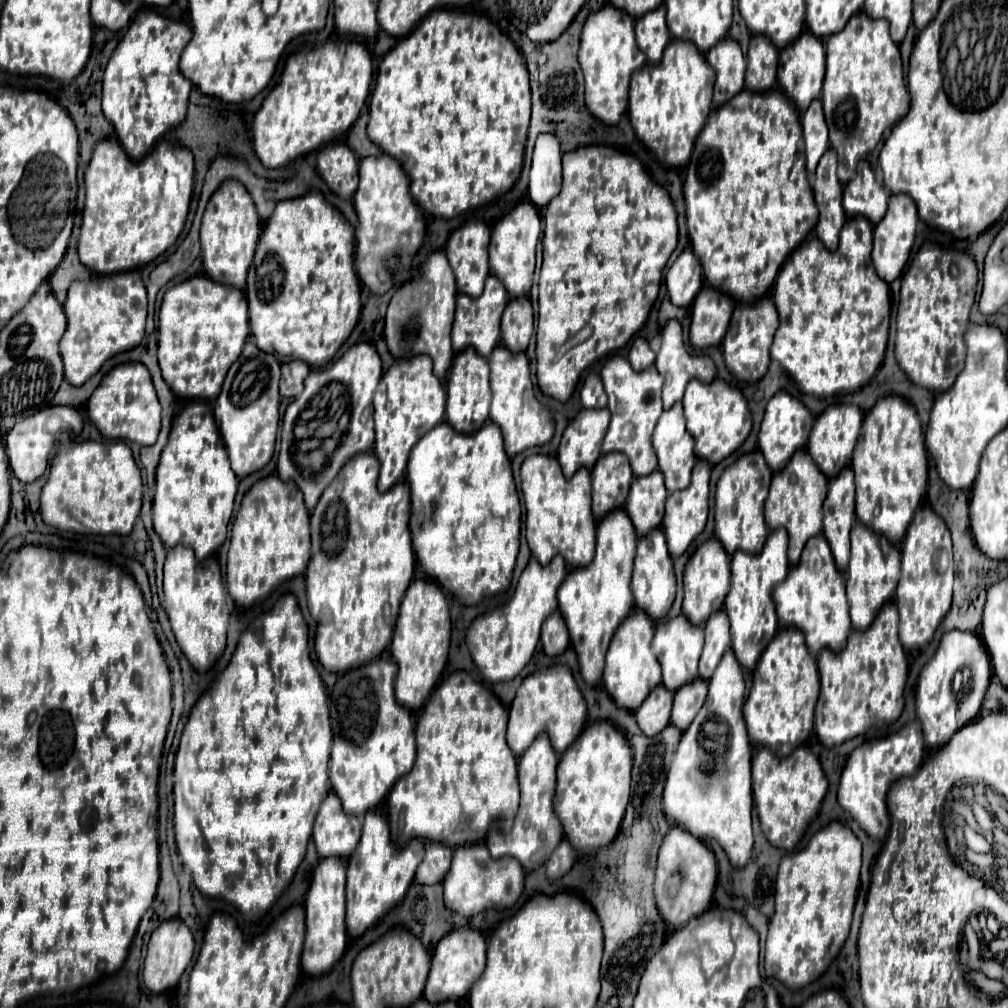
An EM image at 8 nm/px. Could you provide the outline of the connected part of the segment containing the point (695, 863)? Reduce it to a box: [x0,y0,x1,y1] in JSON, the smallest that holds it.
[654,826,716,930]

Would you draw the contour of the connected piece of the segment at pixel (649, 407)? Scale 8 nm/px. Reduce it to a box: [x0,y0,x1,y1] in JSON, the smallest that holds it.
[602,356,662,478]

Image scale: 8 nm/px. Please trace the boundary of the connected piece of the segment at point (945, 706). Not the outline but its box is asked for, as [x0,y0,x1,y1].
[916,630,992,748]

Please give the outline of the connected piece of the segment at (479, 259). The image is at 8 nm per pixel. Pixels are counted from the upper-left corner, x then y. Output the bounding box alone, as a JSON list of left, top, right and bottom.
[446,222,490,298]

